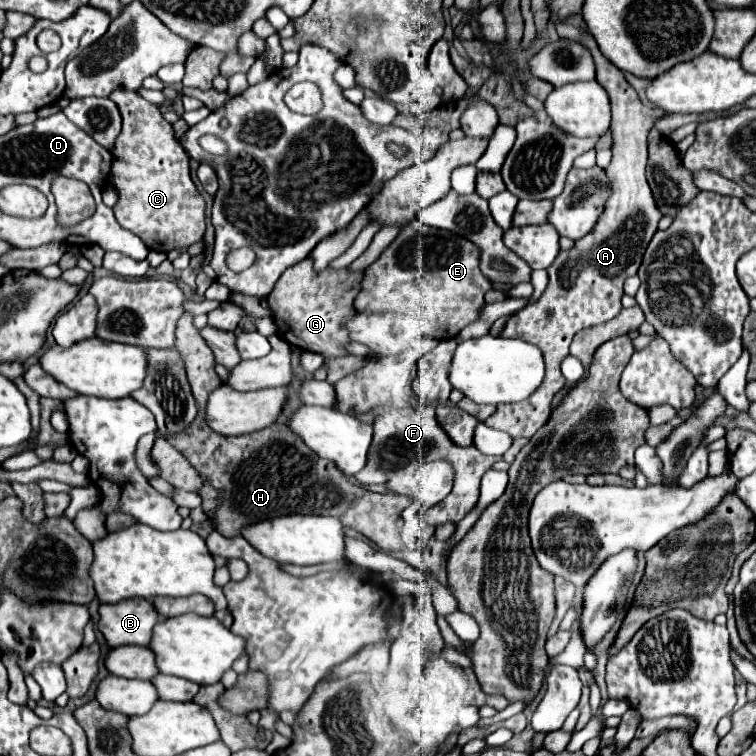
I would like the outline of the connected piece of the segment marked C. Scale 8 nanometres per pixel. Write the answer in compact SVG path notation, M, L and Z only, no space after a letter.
M118 89L110 93L110 99L118 105L122 113L122 131L114 145L114 161L112 161L112 185L118 191L118 203L114 205L114 215L118 223L138 235L148 249L152 251L172 251L176 247L190 247L196 241L202 241L206 231L206 203L198 193L194 181L190 179L188 155L182 145L174 139L172 125L162 117L158 105L146 101L136 91Z

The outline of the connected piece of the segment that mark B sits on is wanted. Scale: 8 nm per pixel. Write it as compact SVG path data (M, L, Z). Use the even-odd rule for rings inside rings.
M126 599L114 605L100 605L98 629L106 637L108 647L150 645L152 629L158 621L152 601Z

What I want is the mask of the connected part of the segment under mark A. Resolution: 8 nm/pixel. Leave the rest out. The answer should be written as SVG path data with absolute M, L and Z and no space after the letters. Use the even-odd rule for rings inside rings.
M562 23L558 25L558 33L566 39L574 37L578 43L590 49L596 63L596 81L606 89L610 97L614 157L606 171L612 181L612 195L596 227L586 237L578 239L574 249L560 251L560 255L548 269L550 281L542 297L534 305L514 313L502 331L502 337L518 337L540 347L546 361L546 377L542 381L542 387L536 389L536 393L532 393L526 401L520 403L498 405L498 411L490 419L486 419L488 427L506 431L512 437L526 439L530 439L550 419L550 401L566 385L566 379L560 373L560 363L564 357L570 355L570 343L574 335L592 325L602 325L620 313L624 279L636 275L642 263L642 255L652 235L656 233L658 221L662 217L648 187L644 167L648 161L646 135L652 129L654 121L664 115L664 111L642 105L636 89L626 81L624 73L600 53L594 37L588 31Z

